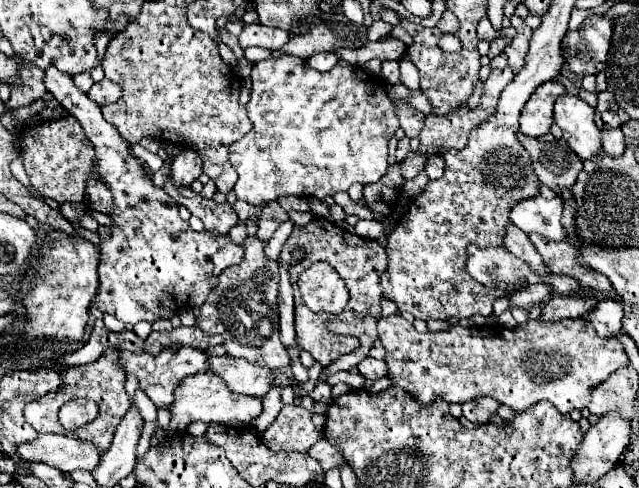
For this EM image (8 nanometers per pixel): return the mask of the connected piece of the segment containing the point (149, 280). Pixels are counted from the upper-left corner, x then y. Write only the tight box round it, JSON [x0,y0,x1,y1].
[45,67,245,323]

